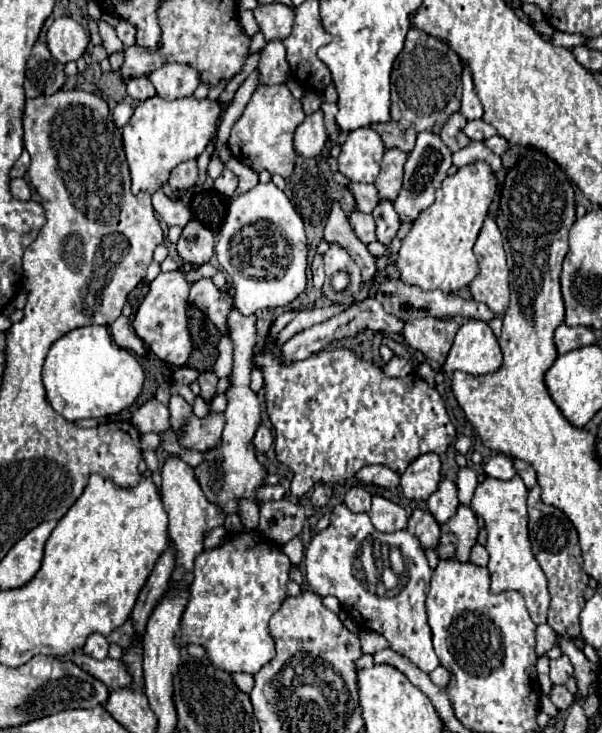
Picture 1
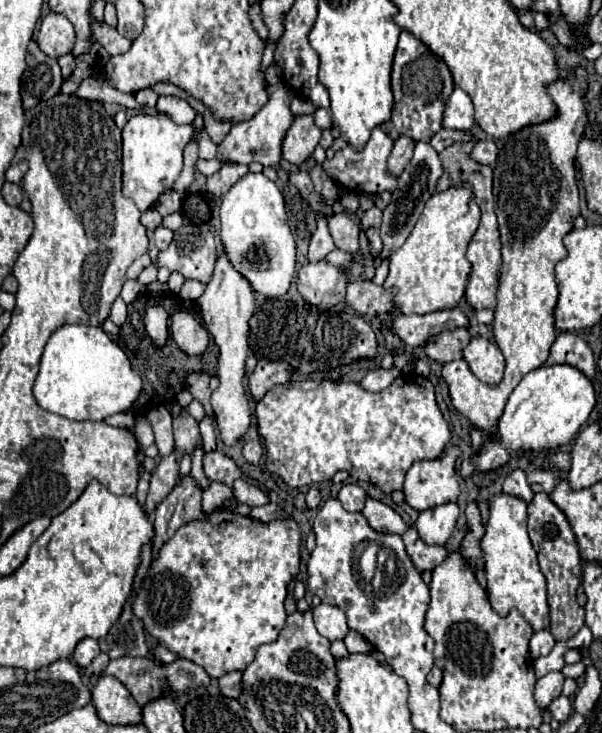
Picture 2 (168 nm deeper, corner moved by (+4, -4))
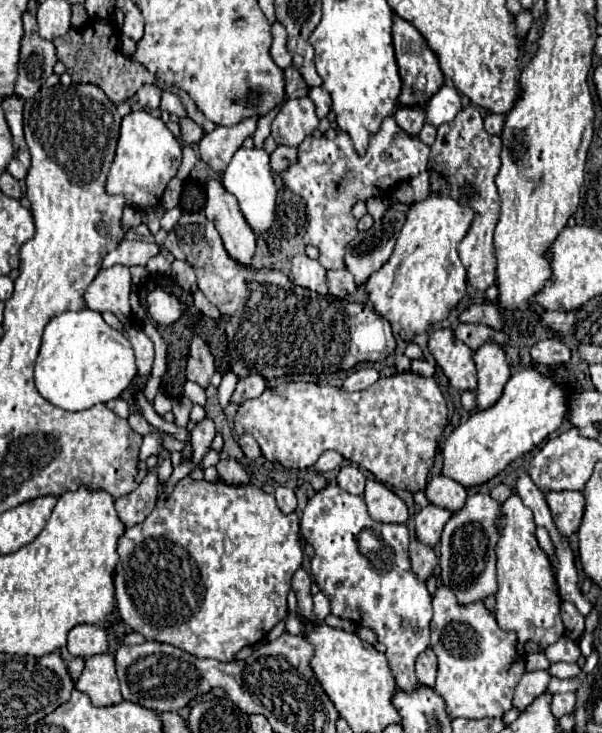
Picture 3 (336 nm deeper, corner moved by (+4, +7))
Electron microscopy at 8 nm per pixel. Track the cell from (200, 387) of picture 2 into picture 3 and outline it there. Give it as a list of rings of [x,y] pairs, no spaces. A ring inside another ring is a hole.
[[[194,337],[190,343],[188,361],[186,361],[186,379],[202,387],[208,387],[214,371],[216,371],[216,363],[210,347],[200,337]]]

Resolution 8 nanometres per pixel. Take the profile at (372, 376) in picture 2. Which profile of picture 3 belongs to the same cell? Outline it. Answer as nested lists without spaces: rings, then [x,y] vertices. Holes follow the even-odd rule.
[[[366,367],[366,369],[360,369],[360,371],[352,371],[346,381],[342,383],[342,389],[344,391],[362,391],[366,387],[370,387],[372,383],[376,383],[380,379],[378,371],[372,369],[372,367]]]

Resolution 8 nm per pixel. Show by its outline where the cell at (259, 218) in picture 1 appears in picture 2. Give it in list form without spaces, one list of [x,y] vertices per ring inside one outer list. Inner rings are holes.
[[[248,174],[222,198],[220,242],[232,266],[264,298],[278,300],[288,294],[296,276],[296,240],[288,226],[282,192],[264,174]]]

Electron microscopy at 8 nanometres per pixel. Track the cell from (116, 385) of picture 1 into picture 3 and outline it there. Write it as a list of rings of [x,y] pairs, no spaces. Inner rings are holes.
[[[82,309],[82,311],[66,311],[62,315],[56,315],[46,327],[40,343],[40,353],[34,363],[34,383],[36,389],[44,399],[48,399],[52,405],[66,409],[66,411],[82,411],[90,409],[98,403],[108,403],[110,399],[116,399],[134,379],[138,373],[134,351],[130,341],[116,329],[112,329],[98,311]]]

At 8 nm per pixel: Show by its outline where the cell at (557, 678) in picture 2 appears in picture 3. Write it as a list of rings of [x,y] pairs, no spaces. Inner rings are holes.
[[[532,671],[532,673],[526,673],[520,683],[516,685],[516,691],[514,691],[514,699],[512,699],[512,705],[516,711],[522,711],[526,709],[534,697],[538,697],[540,693],[546,691],[548,687],[548,681],[550,681],[550,675],[546,671]]]

